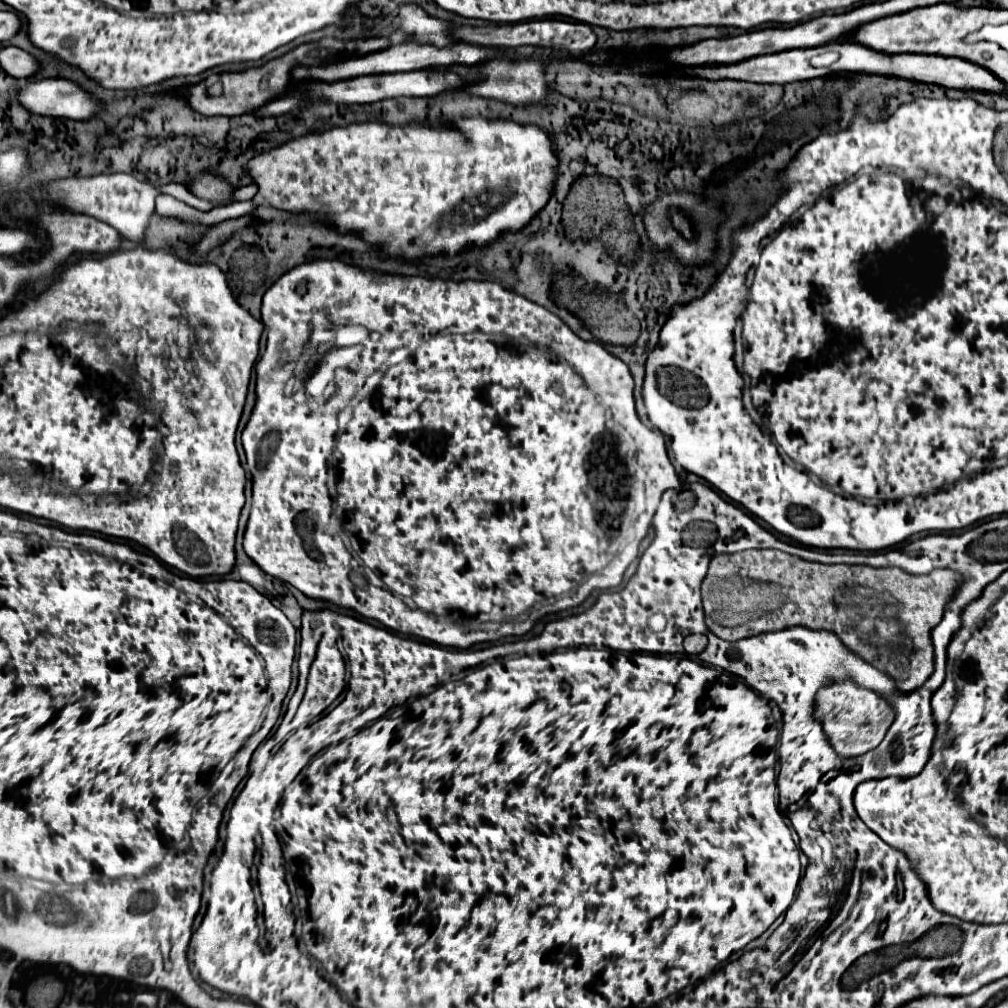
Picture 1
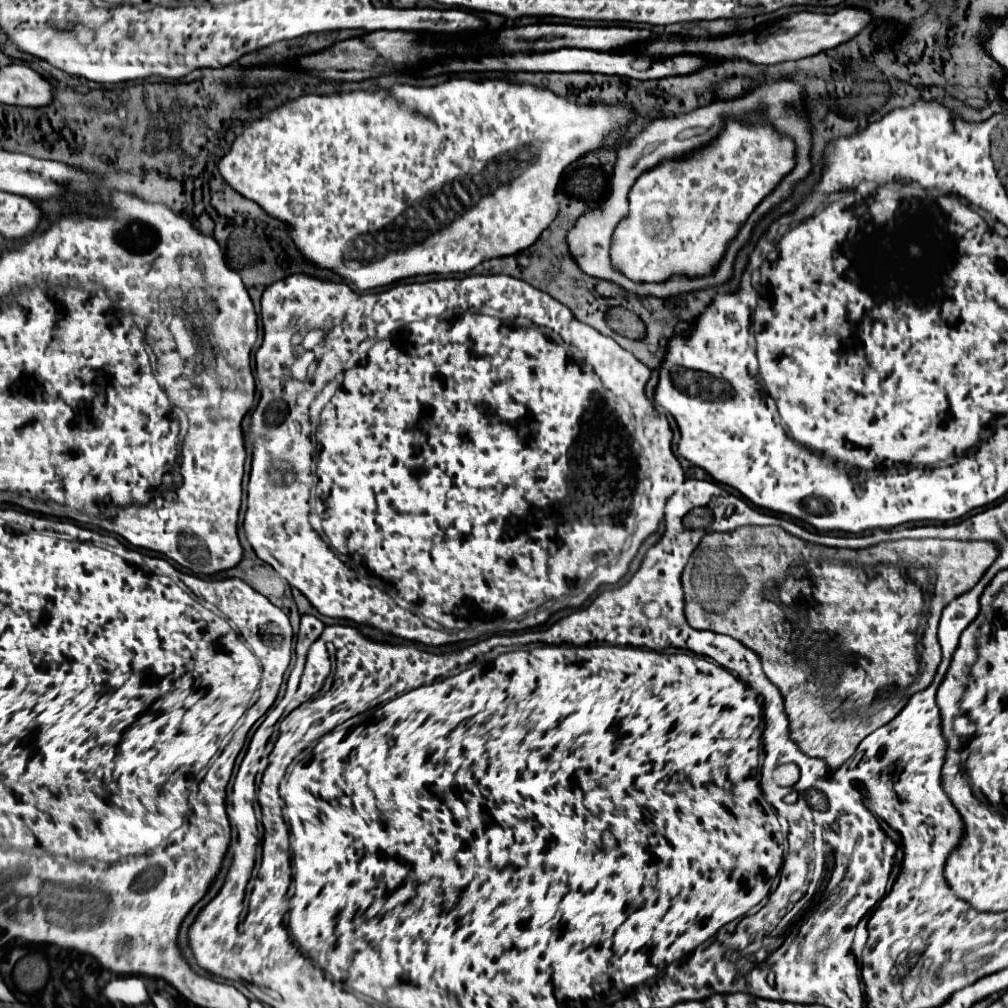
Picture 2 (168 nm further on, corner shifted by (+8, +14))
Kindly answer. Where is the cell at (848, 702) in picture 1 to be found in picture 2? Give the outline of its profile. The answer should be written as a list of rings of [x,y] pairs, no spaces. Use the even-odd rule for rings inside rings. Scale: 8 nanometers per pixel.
[[[740,526],[730,532],[708,532],[702,536],[698,548],[690,556],[682,572],[682,588],[686,598],[684,614],[692,628],[728,634],[734,640],[742,642],[746,648],[758,652],[764,674],[774,686],[778,686],[784,698],[784,712],[790,722],[790,738],[798,744],[798,748],[806,756],[824,760],[826,766],[834,772],[856,752],[858,744],[870,732],[874,732],[876,728],[888,724],[894,716],[898,716],[898,712],[906,706],[912,694],[930,686],[930,682],[934,680],[934,672],[942,662],[942,650],[936,632],[938,632],[938,620],[944,606],[950,604],[950,600],[974,588],[974,584],[978,584],[978,580],[994,564],[996,558],[998,558],[998,546],[994,542],[984,542],[984,540],[978,542],[894,540],[894,542],[880,542],[860,550],[850,550],[850,548],[828,548],[828,546],[806,542],[798,536],[788,534],[780,526]],[[922,566],[928,566],[934,572],[936,590],[930,602],[928,630],[922,638],[922,644],[926,648],[922,656],[922,664],[926,666],[926,670],[922,670],[922,674],[914,682],[920,664],[918,614],[924,608],[922,602],[924,602],[926,586],[930,584],[930,570]],[[778,578],[782,578],[778,584],[780,584],[780,604],[784,612],[778,604],[764,600],[766,584],[776,582]],[[784,614],[788,620],[792,620],[794,626],[800,626],[806,634],[820,632],[830,636],[826,646],[820,646],[818,650],[812,648],[806,650],[806,656],[810,658],[818,658],[820,654],[824,654],[828,663],[810,662],[804,656],[799,657],[798,648],[804,648],[802,630],[790,628]]]

